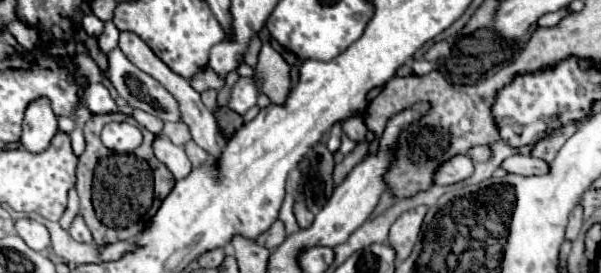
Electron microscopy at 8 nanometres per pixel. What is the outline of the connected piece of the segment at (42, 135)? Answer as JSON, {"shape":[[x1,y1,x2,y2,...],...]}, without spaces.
{"shape":[[38,97,32,103,28,103,24,111,24,133,22,133,22,145,32,151,40,153,48,149,54,133,58,131,56,115,50,107,50,101,46,97]]}

